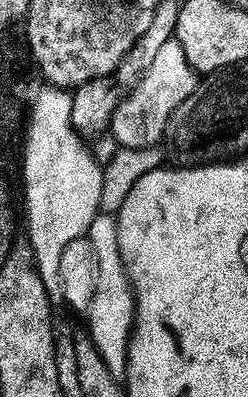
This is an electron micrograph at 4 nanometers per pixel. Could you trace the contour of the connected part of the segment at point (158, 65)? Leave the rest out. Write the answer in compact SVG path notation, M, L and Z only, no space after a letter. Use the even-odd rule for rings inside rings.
M175 39L162 43L150 67L146 67L140 80L124 94L124 100L114 111L110 132L116 137L118 145L132 149L155 146L164 137L164 128L174 107L178 107L178 103L194 91L197 80L198 74L189 67L180 44Z

